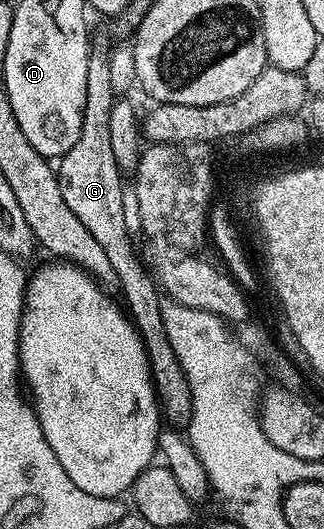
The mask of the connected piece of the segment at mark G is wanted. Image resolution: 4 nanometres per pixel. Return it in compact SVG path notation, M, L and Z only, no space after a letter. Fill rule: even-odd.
M104 35L91 36L87 84L85 86L84 116L80 127L79 140L71 149L57 160L58 184L60 194L64 197L68 209L80 217L84 229L100 241L112 269L116 272L119 294L123 295L129 318L141 337L145 347L146 359L149 361L150 377L153 381L155 396L159 401L163 418L169 426L180 429L187 426L191 419L192 396L188 388L187 375L179 363L179 359L168 340L164 327L161 294L157 282L151 272L142 265L136 257L130 240L132 235L124 220L123 195L125 186L122 185L122 171L115 163L110 163L112 139L109 132L109 114L116 98L109 80L110 60L109 51L112 43Z

